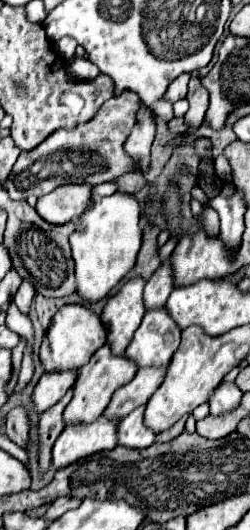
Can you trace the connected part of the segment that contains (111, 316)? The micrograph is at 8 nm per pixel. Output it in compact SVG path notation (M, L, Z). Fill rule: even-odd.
M132 278L128 280L118 294L114 294L100 318L106 330L106 344L114 352L114 356L122 356L124 350L128 348L136 328L140 326L140 320L144 318L146 310L142 304L142 290L144 290L144 280L142 278Z

